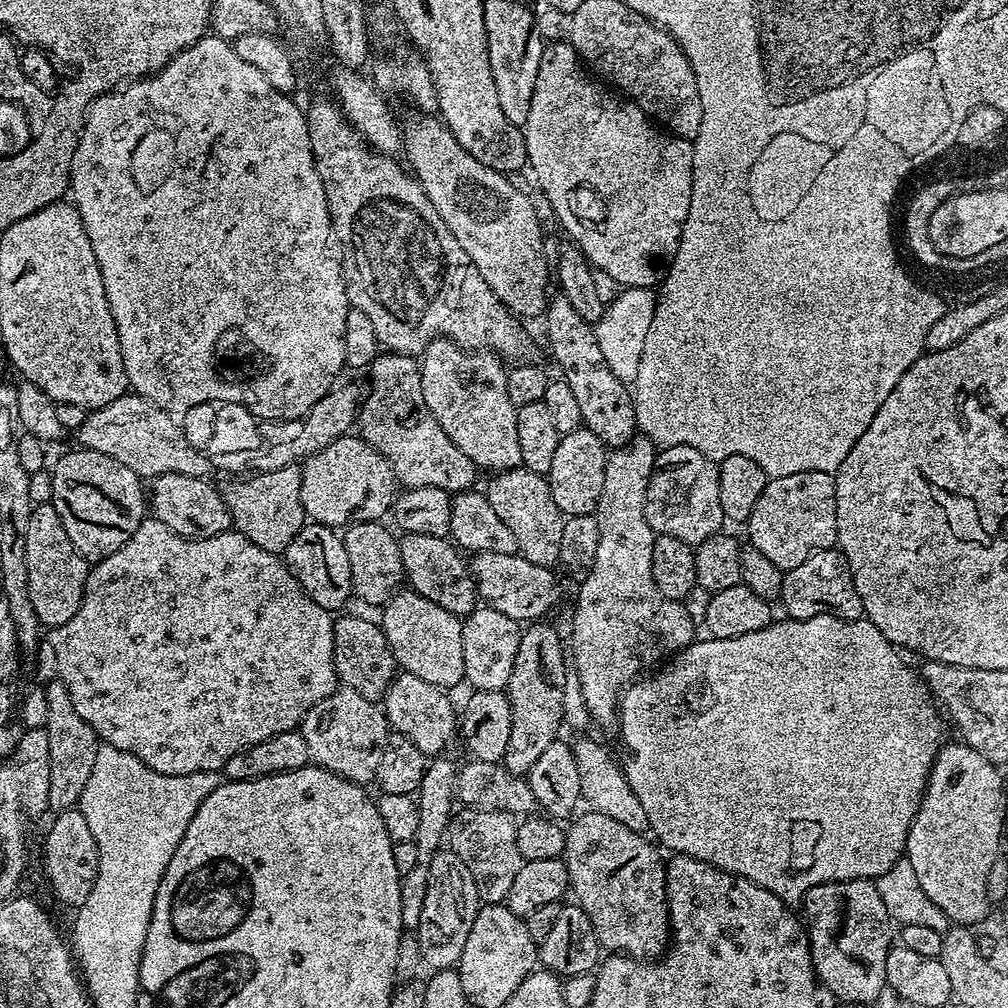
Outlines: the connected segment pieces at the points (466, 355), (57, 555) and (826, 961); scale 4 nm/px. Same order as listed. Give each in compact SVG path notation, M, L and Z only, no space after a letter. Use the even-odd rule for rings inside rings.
M432 340L419 361L422 398L430 406L430 414L438 418L438 426L446 430L450 442L488 474L505 472L522 465L518 447L516 407L506 394L506 364L494 352L470 352L452 340Z
M51 503L33 507L25 540L30 602L34 606L34 614L38 614L45 629L60 628L70 622L74 614L78 614L78 606L84 597L89 561L77 550L74 542L70 542L70 534L66 534L66 526L62 526L62 518L58 518L58 510Z
M839 880L814 886L802 897L806 924L808 948L812 951L812 964L816 967L816 978L828 987L832 996L844 1004L872 1004L886 992L886 958L894 947L894 922L888 916L882 897L878 895L875 883L866 880Z

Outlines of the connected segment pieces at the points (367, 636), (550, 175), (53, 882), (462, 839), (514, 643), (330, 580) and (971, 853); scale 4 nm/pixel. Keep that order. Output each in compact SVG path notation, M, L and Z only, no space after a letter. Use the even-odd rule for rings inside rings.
M340 614L332 621L334 626L334 670L336 679L343 687L362 694L362 698L383 701L388 687L398 675L398 665L390 650L390 642L386 642L386 634L379 624L365 622L362 618L354 618Z
M549 43L542 54L542 62L538 65L538 82L534 82L534 98L530 102L530 118L526 118L524 127L524 141L528 155L527 167L532 168L548 204L554 215L560 219L562 227L568 231L573 245L583 252L593 269L605 272L614 283L624 288L651 288L655 289L664 279L665 271L672 263L674 254L678 250L678 242L682 238L682 226L686 222L686 214L690 214L690 194L692 193L692 141L684 140L681 136L669 134L651 116L623 95L609 90L589 69L582 63L580 56L571 43Z
M64 810L57 816L60 817L44 836L44 876L53 894L72 910L77 910L94 890L98 878L98 842L94 842L94 834L90 834L90 826L79 810Z
M485 808L457 811L448 825L447 843L454 854L470 870L474 886L480 895L481 905L504 904L510 894L510 885L518 875L522 863L518 854L518 820L511 812L495 812ZM464 811L464 812L460 812Z
M478 606L462 622L462 652L464 680L475 691L495 692L507 689L510 673L514 668L515 655L518 652L521 625L517 620L487 606Z
M305 523L298 534L294 534L294 542L282 553L284 565L298 578L298 586L318 602L327 612L336 614L344 607L344 603L353 596L352 579L350 578L350 558L346 554L343 535L337 529L327 528L324 524Z
M965 742L945 743L932 764L932 773L924 785L924 797L918 806L918 814L908 831L906 858L910 866L914 866L918 886L926 890L930 902L946 913L949 921L956 926L976 926L989 915L982 904L982 882L989 876L988 857L996 848L996 832L1000 832L1000 818L1006 811L1003 802L1006 780L1000 774L999 767Z

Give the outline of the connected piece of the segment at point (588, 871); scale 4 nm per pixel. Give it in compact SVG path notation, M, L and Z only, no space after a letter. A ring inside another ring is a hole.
M591 810L582 812L571 821L572 825L570 823L567 825L564 834L566 846L562 857L568 871L571 895L576 895L573 896L575 903L579 904L582 910L586 910L586 918L590 918L594 926L594 934L598 938L601 949L612 954L633 956L636 960L649 962L663 956L670 943L670 929L666 860L665 857L660 857L661 849L645 833L630 830L622 826L622 822L614 822L614 818L606 818L606 814Z

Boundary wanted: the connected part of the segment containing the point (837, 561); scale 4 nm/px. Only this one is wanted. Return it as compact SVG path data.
M827 548L802 562L802 566L794 566L794 570L784 573L782 590L780 591L779 603L784 604L784 608L789 617L794 620L805 620L815 616L833 616L843 620L858 620L864 616L862 598L858 598L858 590L854 586L854 578L850 574L850 566L846 558L836 548Z

